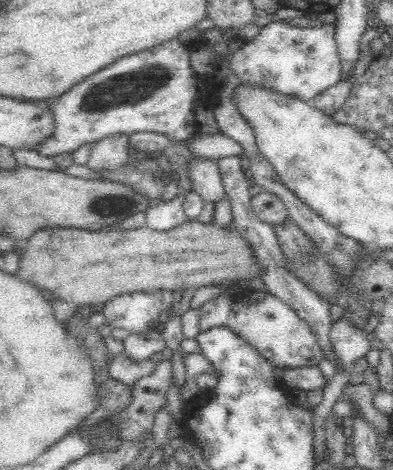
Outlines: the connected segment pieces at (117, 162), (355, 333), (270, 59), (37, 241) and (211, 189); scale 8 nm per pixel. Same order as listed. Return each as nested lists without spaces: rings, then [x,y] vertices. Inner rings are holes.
[[[114,134],[106,136],[92,144],[86,166],[94,172],[104,170],[118,170],[120,166],[126,166],[131,162],[128,156],[129,136],[126,134]]]
[[[340,318],[333,323],[329,339],[337,366],[342,369],[350,370],[355,360],[364,357],[373,349],[370,340],[365,337],[365,332],[350,324],[345,318]]]
[[[283,20],[269,21],[259,28],[259,33],[251,41],[244,41],[233,53],[230,68],[238,77],[239,84],[261,86],[264,90],[267,88],[280,94],[290,94],[306,103],[312,103],[317,94],[342,80],[335,28],[332,23],[300,27],[300,23],[299,26],[291,26]]]
[[[198,219],[188,220],[170,230],[152,230],[146,226],[136,229],[102,229],[87,231],[72,227],[48,227],[37,230],[26,241],[24,252],[21,252],[20,268],[15,273],[18,278],[37,286],[48,296],[61,300],[74,301],[80,310],[86,310],[95,304],[121,294],[138,291],[184,290],[191,287],[222,284],[225,280],[249,280],[261,273],[252,249],[244,237],[232,228],[204,224]]]
[[[190,157],[188,173],[193,190],[200,194],[204,202],[218,202],[225,194],[217,162],[202,157]]]

